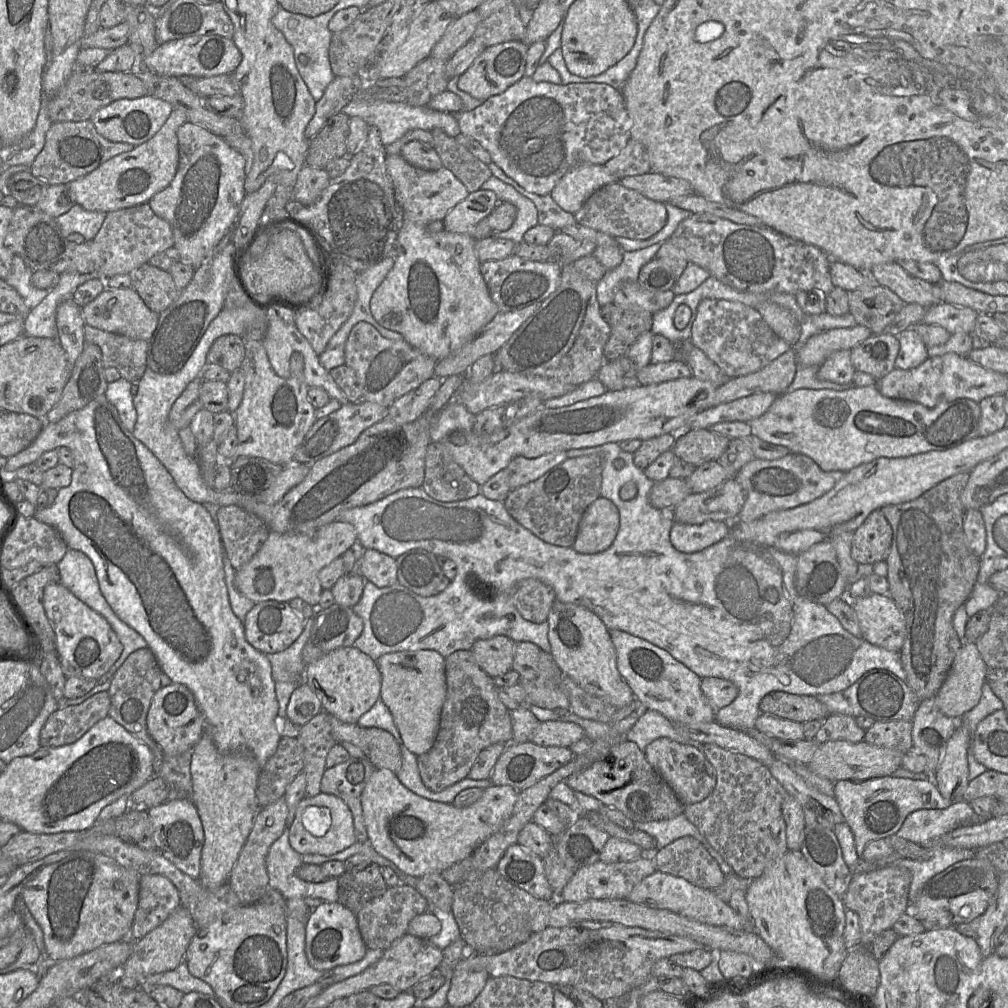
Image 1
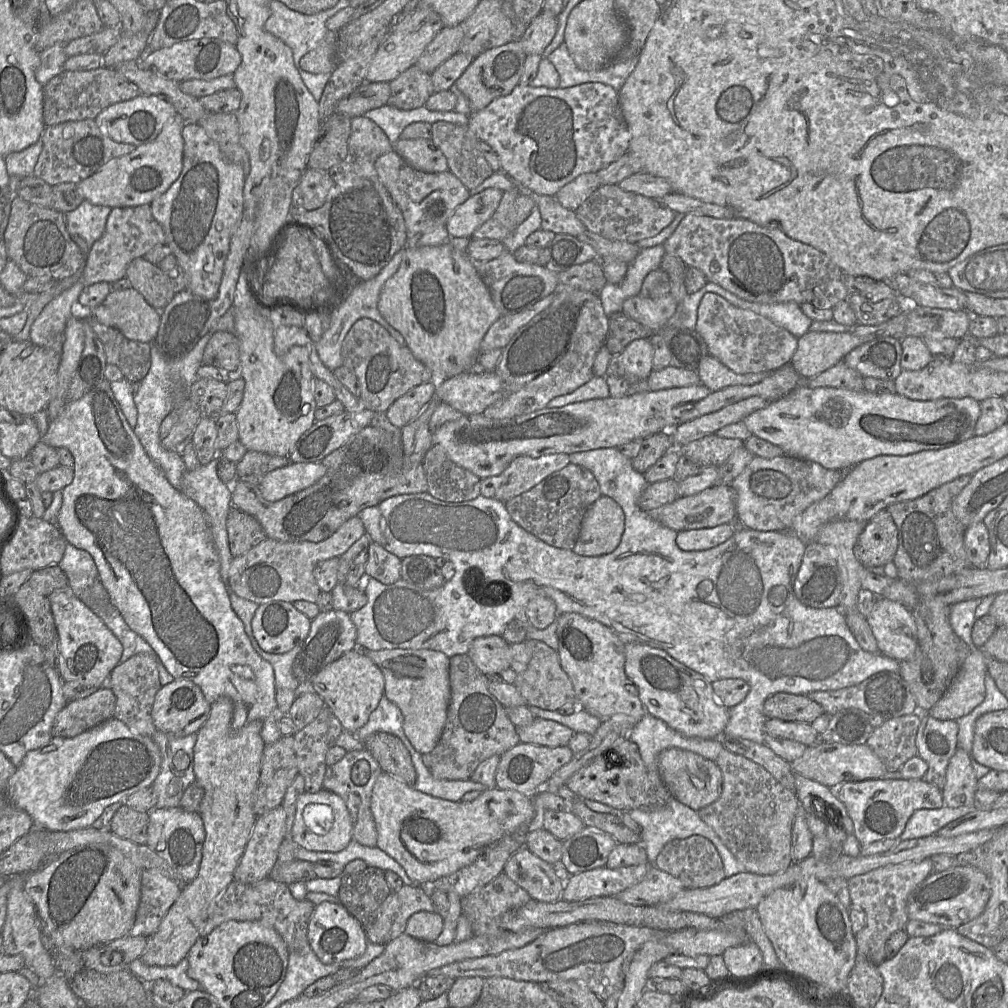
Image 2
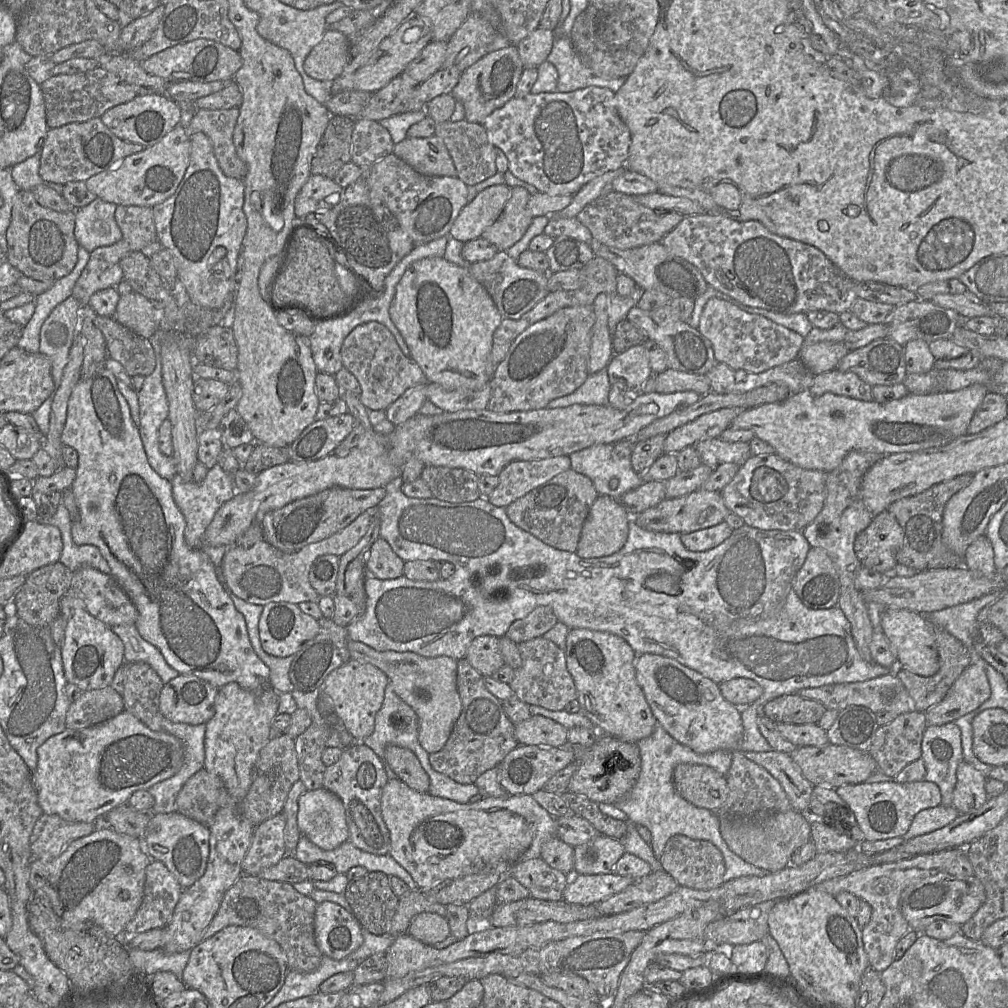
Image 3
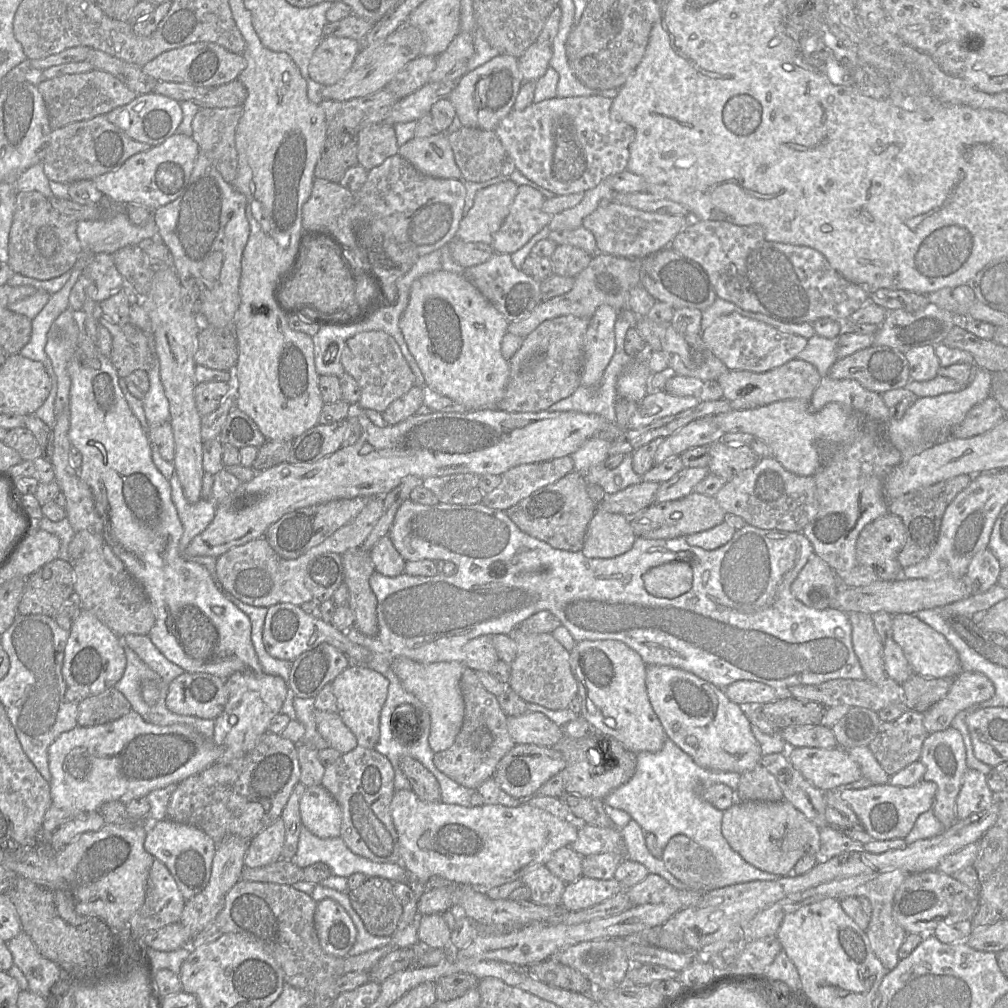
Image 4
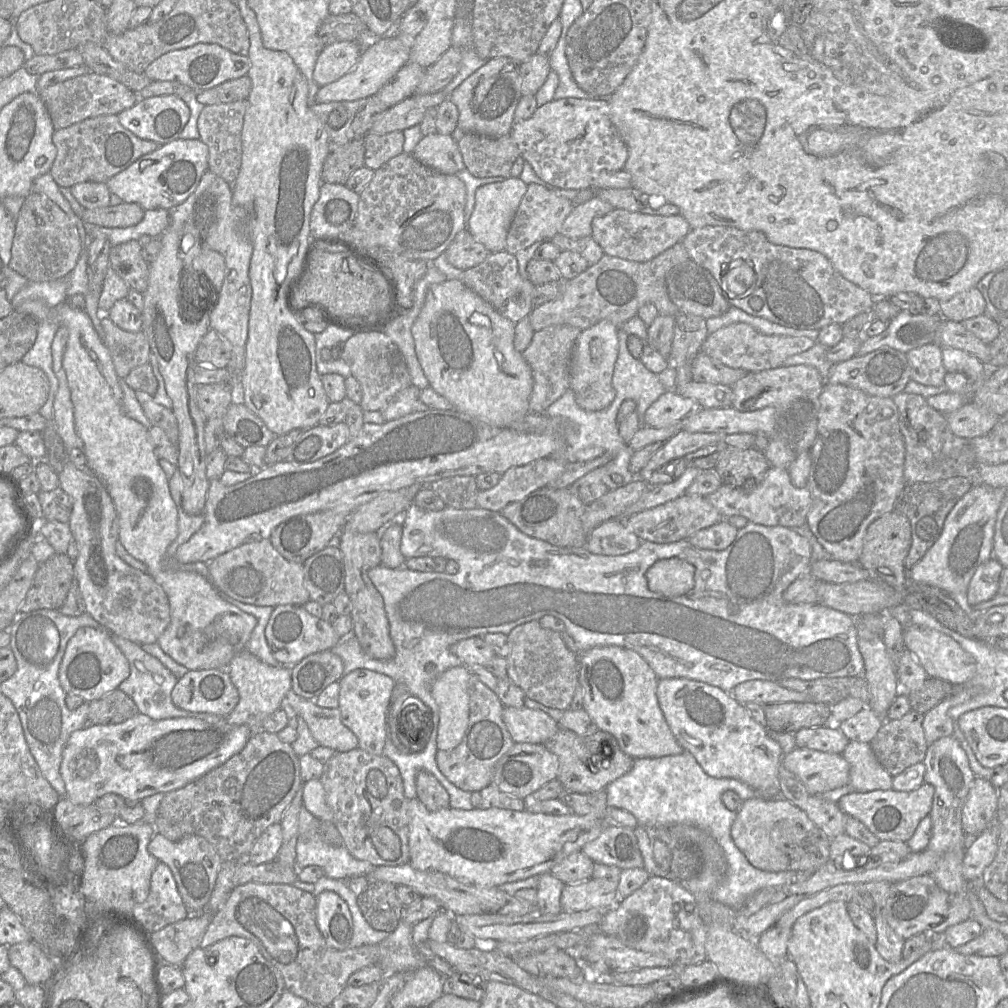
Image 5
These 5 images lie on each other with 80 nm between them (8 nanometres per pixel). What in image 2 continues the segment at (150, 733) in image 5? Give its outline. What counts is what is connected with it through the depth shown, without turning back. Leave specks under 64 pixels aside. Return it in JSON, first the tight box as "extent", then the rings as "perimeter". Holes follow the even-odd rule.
{"extent":[7,718,161,832],"perimeter":[[[111,718],[73,738],[52,737],[46,746],[28,752],[8,781],[7,798],[27,812],[37,828],[52,832],[86,829],[108,806],[152,786],[161,763],[160,749],[151,737],[135,733],[122,721]]]}

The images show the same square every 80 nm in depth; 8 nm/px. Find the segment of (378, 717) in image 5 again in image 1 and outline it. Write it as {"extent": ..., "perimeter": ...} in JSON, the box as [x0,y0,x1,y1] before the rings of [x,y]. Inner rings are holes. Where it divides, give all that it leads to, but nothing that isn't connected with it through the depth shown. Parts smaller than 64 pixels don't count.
{"extent":[305,645,381,723],"perimeter":[[[354,645],[335,649],[305,669],[305,681],[320,698],[322,709],[345,723],[358,723],[359,718],[380,698],[381,676],[376,661]]]}

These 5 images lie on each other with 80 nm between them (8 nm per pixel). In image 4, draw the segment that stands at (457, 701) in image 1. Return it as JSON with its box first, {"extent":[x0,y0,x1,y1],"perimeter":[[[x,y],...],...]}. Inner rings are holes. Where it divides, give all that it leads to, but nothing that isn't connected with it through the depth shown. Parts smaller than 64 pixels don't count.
{"extent":[435,666,516,789],"perimeter":[[[466,666],[460,679],[460,688],[465,704],[464,720],[453,745],[447,750],[435,753],[436,768],[458,784],[477,789],[484,781],[494,777],[500,760],[516,745],[507,728],[507,715],[500,707],[498,697],[490,693],[479,680],[476,671]]]}

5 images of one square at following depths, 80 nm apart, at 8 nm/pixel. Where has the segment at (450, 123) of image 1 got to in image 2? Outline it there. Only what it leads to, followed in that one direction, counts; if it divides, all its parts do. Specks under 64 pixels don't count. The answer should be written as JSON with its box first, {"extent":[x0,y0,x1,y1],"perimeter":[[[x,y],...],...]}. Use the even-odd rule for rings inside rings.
{"extent":[363,104,469,145],"perimeter":[[[389,104],[366,112],[363,116],[376,123],[394,145],[400,139],[402,131],[415,122],[433,124],[445,121],[456,125],[467,125],[469,115],[458,113],[454,110],[441,112],[431,111],[424,106],[412,110],[401,110]]]}

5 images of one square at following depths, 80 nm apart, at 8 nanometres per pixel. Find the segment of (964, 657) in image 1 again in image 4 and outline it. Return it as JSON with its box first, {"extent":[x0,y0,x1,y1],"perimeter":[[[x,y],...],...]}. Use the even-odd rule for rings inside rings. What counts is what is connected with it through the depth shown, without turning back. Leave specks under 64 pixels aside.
{"extent":[924,672,994,734],"perimeter":[[[961,672],[954,678],[948,693],[924,713],[928,734],[949,728],[956,715],[994,696],[993,683],[978,672]]]}

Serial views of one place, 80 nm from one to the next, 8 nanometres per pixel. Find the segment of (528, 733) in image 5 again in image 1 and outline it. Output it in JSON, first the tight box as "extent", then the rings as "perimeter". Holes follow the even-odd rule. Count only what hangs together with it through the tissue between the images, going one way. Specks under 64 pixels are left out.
{"extent":[529,721,585,748],"perimeter":[[[546,721],[538,724],[529,741],[539,746],[557,746],[569,748],[583,737],[585,737],[585,732],[576,723],[564,721]]]}

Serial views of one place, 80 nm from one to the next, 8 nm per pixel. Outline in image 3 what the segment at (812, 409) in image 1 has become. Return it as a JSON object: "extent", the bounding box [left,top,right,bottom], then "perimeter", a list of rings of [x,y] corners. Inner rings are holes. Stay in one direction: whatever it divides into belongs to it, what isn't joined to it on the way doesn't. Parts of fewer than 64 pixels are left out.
{"extent":[730,383,989,473],"perimeter":[[[975,383],[959,391],[926,395],[909,393],[900,399],[879,403],[833,393],[814,397],[809,390],[804,390],[779,402],[746,409],[730,426],[751,430],[756,437],[769,443],[777,455],[798,467],[827,473],[852,450],[884,456],[951,443],[967,434],[975,411],[988,392],[989,386]]]}

